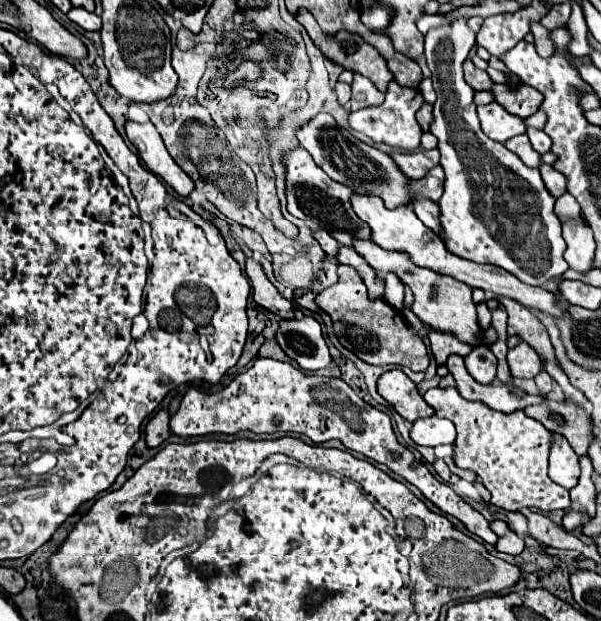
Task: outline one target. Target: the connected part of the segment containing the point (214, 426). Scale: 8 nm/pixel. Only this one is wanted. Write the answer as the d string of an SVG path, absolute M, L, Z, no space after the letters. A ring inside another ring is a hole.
M257 358L253 362L253 366L245 372L245 374L239 374L227 388L219 390L219 392L213 392L213 394L207 394L207 392L201 392L201 390L195 390L191 388L181 404L179 404L179 410L171 416L171 422L169 422L169 428L171 428L171 434L179 436L179 438L193 438L193 436L207 436L207 434L229 434L229 436L235 436L239 432L253 432L253 434L277 434L277 432L297 432L297 434L305 434L307 438L311 438L313 444L323 444L327 440L339 440L345 448L353 450L353 452L359 452L363 456L367 456L369 460L377 462L377 464L385 464L393 474L399 474L401 478L405 478L409 484L417 486L421 490L421 494L433 502L443 514L447 516L453 516L457 520L461 520L467 530L475 536L479 536L483 542L487 544L495 544L497 538L495 534L491 534L491 528L489 528L489 522L477 512L473 510L461 496L457 496L453 492L453 488L449 484L443 484L439 482L429 470L425 464L421 464L413 452L405 446L401 446L395 438L395 432L393 432L393 426L391 426L391 420L385 412L373 408L371 404L363 402L343 380L339 378L319 378L319 376L309 376L305 372L301 372L299 368L291 366L289 362L279 362L279 360L273 360L273 358Z

